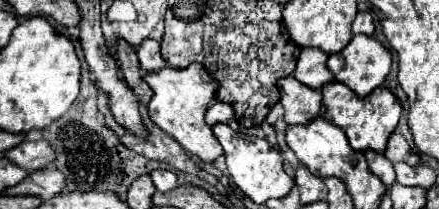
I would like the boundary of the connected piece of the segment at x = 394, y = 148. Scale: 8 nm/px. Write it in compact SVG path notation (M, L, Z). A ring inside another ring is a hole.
M393 134L387 142L387 150L385 156L395 164L395 162L407 162L409 166L417 166L419 164L419 154L415 154L409 144L405 142L405 138L401 134Z

